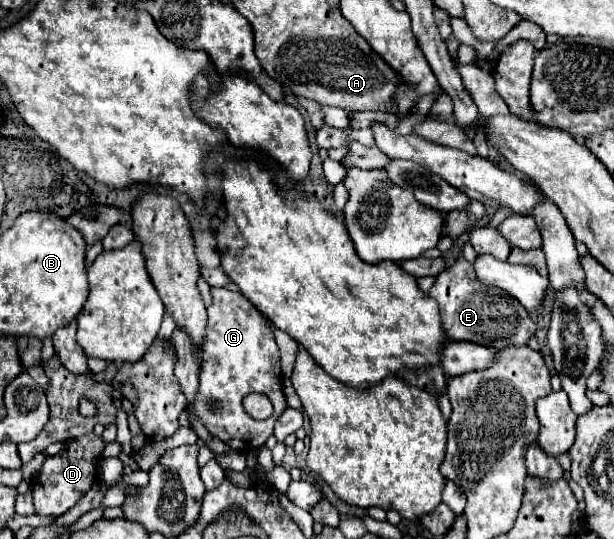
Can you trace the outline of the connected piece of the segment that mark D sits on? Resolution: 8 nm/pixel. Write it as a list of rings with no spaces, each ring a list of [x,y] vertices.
[[[89,432],[81,440],[71,440],[69,446],[59,454],[49,456],[33,482],[35,512],[41,516],[61,516],[71,506],[75,506],[95,482],[95,462],[101,458],[103,448],[105,448],[103,436]]]

